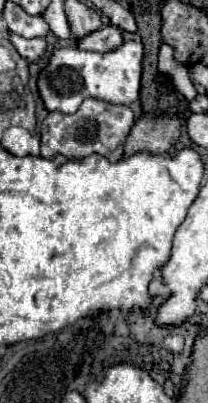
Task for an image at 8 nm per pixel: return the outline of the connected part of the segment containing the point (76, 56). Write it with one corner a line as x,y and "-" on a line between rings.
125,40
117,50
87,52
79,48
55,48
45,68
37,74
37,90
45,110
77,112
85,98
105,100
109,104
131,104
139,98
139,78
143,62
143,44

